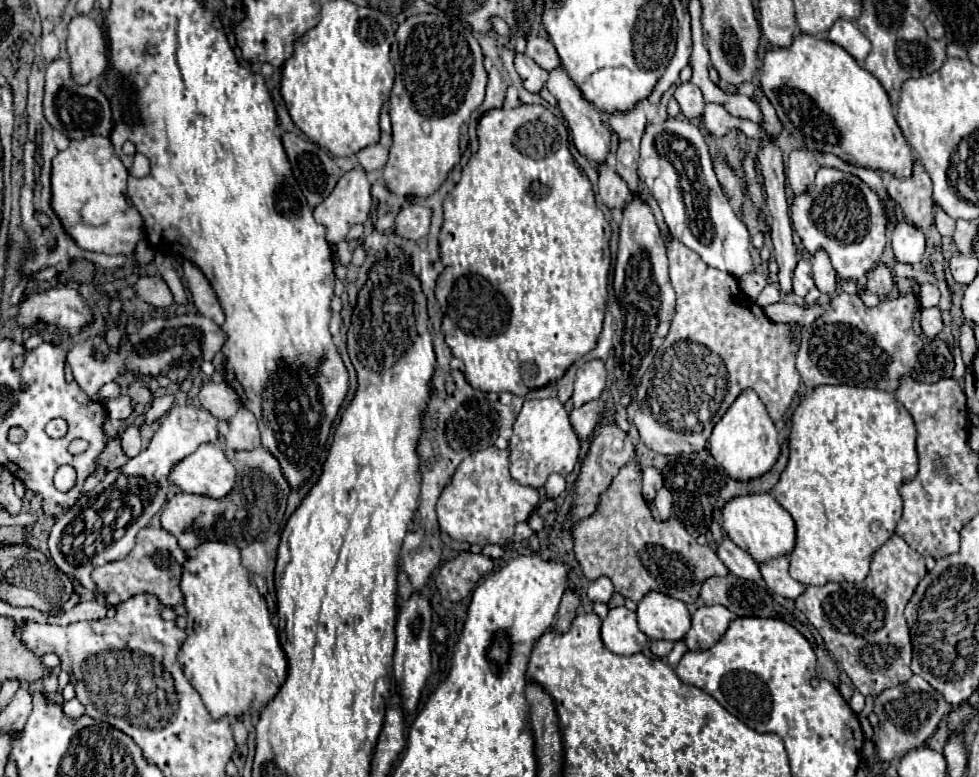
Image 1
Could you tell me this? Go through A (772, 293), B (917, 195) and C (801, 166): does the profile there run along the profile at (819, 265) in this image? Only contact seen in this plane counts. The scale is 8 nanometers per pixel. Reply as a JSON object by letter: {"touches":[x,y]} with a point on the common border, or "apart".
{"A":"apart","B":"apart","C":"apart"}

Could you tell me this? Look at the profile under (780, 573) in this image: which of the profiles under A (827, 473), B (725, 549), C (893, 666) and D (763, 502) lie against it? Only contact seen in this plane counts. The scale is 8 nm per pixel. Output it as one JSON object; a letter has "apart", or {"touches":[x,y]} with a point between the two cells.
{"A":{"touches":[791,575]},"B":{"touches":[759,572]},"C":{"touches":[801,593]},"D":{"touches":[773,559]}}

